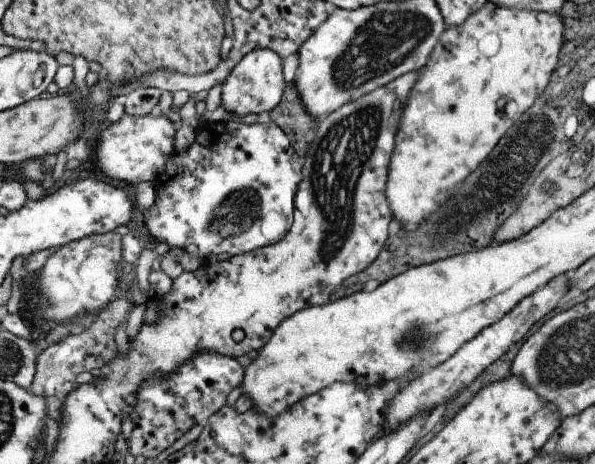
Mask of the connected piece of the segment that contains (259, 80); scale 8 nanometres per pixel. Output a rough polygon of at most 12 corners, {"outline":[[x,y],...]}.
{"outline":[[271,48],[245,55],[223,81],[236,117],[273,110],[287,81]]}

